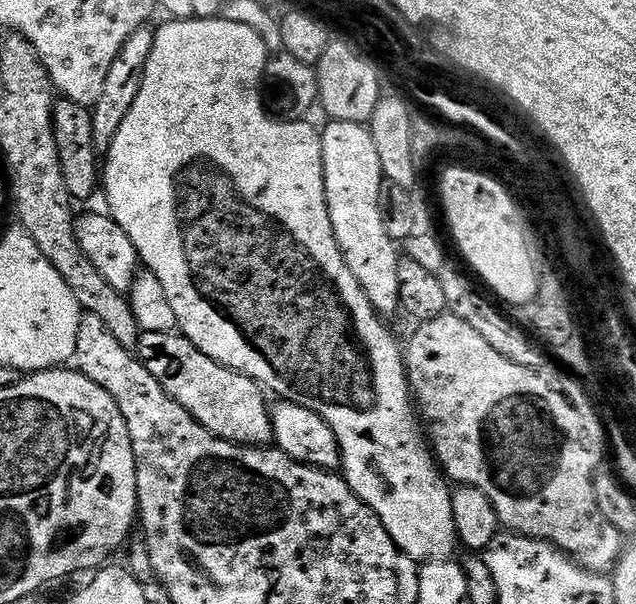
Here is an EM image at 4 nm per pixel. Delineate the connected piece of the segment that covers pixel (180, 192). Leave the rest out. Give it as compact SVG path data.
M221 17L212 19L171 18L166 22L170 23L164 24L162 28L159 26L154 32L152 57L148 57L148 65L144 69L144 81L140 85L140 93L136 93L136 101L132 101L132 109L128 109L128 117L124 117L124 121L120 125L120 129L112 141L110 150L105 152L104 155L104 191L106 187L106 203L110 206L110 208L108 208L110 218L118 222L120 229L124 229L124 233L128 233L128 237L132 237L132 245L136 245L141 266L145 268L145 270L155 274L156 277L159 278L160 284L164 287L164 293L167 294L168 302L172 305L172 311L176 315L177 330L185 335L188 341L192 341L192 345L196 345L196 349L200 349L200 353L212 357L212 361L216 361L228 369L239 371L242 375L247 375L250 379L253 379L255 383L265 388L267 392L275 391L275 393L278 394L277 398L279 400L295 403L304 409L312 409L312 413L316 413L328 426L330 426L332 433L336 433L336 437L338 438L338 445L342 453L340 471L345 478L346 484L350 486L351 491L356 493L356 497L360 501L364 501L364 505L368 505L374 510L376 517L380 517L384 529L388 529L392 541L405 558L407 555L408 558L415 559L415 564L418 565L435 563L436 561L444 561L445 559L453 560L455 558L454 550L459 550L460 544L458 542L458 534L456 533L456 521L452 517L452 487L444 478L443 472L440 470L431 448L424 438L424 431L420 426L420 419L416 414L415 404L412 402L410 382L406 380L406 361L403 348L400 346L400 343L394 340L393 333L382 324L385 323L383 316L375 311L373 305L368 301L364 289L356 281L356 277L352 277L352 273L348 269L348 265L342 256L342 251L338 247L338 242L336 241L334 230L332 229L332 221L328 217L328 205L326 204L321 134L319 134L317 130L313 131L308 124L304 123L306 121L281 123L280 120L273 119L273 117L266 112L266 107L262 104L262 95L258 90L261 89L262 81L264 82L264 76L266 75L268 52L260 34L256 33L254 29L249 28L248 25L240 25Z

